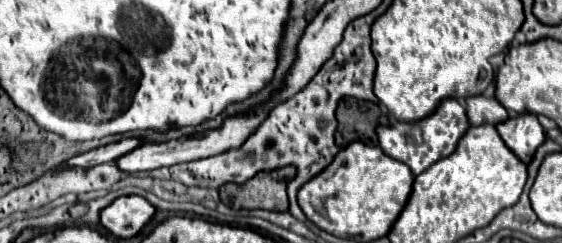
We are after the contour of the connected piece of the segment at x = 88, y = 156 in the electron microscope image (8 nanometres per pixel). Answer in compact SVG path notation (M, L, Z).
M126 138L126 140L116 142L116 144L108 144L108 146L102 146L102 148L84 152L84 154L78 154L78 156L70 158L64 166L66 168L92 168L92 166L98 166L98 164L104 164L104 162L112 162L118 156L128 154L138 144L142 144L142 142L136 140L136 138Z

